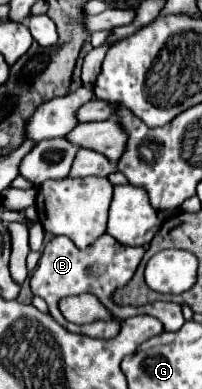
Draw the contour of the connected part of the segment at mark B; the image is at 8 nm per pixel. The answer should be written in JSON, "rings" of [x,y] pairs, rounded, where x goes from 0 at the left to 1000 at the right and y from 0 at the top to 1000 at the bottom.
{"rings":[[[515,602],[495,607],[455,632],[436,632],[426,643],[386,643],[366,632],[366,622],[327,607],[267,607],[218,648],[208,648],[208,663],[149,715],[149,730],[158,730],[158,751],[168,761],[198,761],[228,771],[238,792],[248,792],[248,807],[257,817],[307,833],[327,848],[347,853],[376,853],[376,859],[426,859],[446,869],[564,869],[564,859],[584,859],[594,848],[594,833],[574,823],[485,823],[485,828],[455,828],[455,833],[426,833],[426,838],[386,838],[386,833],[356,833],[337,823],[317,823],[317,812],[297,807],[287,797],[287,771],[317,766],[317,761],[386,761],[386,756],[416,756],[416,751],[475,751],[485,766],[505,771],[505,781],[594,823],[634,817],[634,812],[673,812],[673,807],[743,807],[762,817],[782,817],[802,833],[812,833],[812,848],[832,853],[861,853],[861,848],[891,848],[901,833],[921,828],[911,812],[901,812],[901,792],[861,776],[752,776],[752,781],[723,781],[723,787],[594,787],[594,781],[564,781],[554,771],[554,756],[594,740],[614,740],[693,668],[713,658],[713,638],[663,638],[663,632],[614,632],[594,622],[574,622],[554,607]]]}

